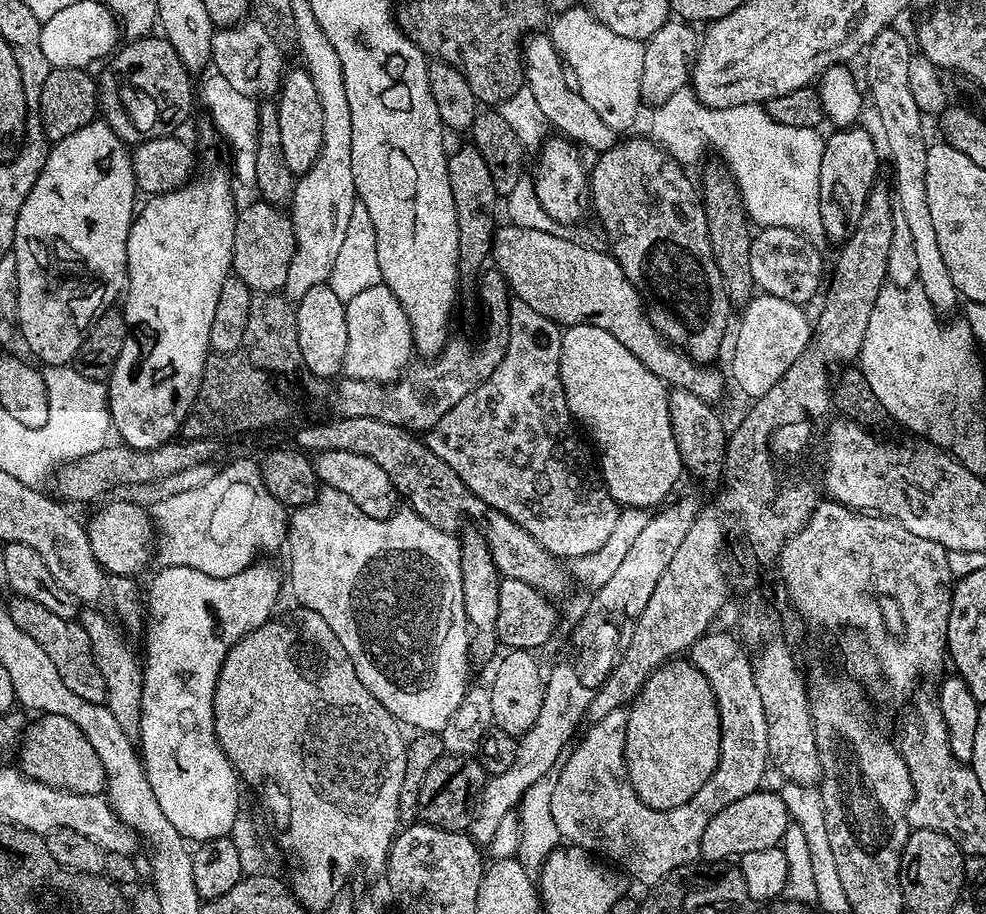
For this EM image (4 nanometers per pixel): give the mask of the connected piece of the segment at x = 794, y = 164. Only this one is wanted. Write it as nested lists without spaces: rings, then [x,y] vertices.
[[[759,104],[707,108],[704,116],[696,120],[696,128],[692,128],[692,152],[707,153],[712,147],[721,156],[717,157],[740,187],[744,211],[753,225],[760,228],[792,228],[809,240],[820,242],[825,239],[822,214],[818,206],[818,170],[822,170],[825,142],[825,137],[820,134],[814,128],[782,126],[782,122],[774,122],[774,118],[770,118],[767,107]]]

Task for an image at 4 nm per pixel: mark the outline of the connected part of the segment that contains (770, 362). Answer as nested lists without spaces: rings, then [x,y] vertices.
[[[753,295],[747,304],[743,305],[740,325],[735,325],[736,345],[732,348],[732,376],[736,384],[748,395],[755,398],[766,394],[786,370],[790,370],[794,358],[806,350],[812,340],[814,331],[813,321],[808,320],[805,309],[794,302],[786,302],[782,298]]]

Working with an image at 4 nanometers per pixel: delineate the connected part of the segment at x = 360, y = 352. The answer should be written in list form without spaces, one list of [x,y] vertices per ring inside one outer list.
[[[383,282],[354,294],[344,305],[346,310],[346,358],[343,375],[349,380],[374,384],[391,384],[398,380],[414,356],[412,331],[402,310],[402,302]]]

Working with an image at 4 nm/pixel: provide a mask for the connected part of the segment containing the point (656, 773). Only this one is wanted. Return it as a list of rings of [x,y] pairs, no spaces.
[[[673,658],[652,671],[627,713],[624,761],[638,798],[654,810],[670,810],[690,802],[714,774],[720,757],[720,715],[710,682],[687,659]]]

